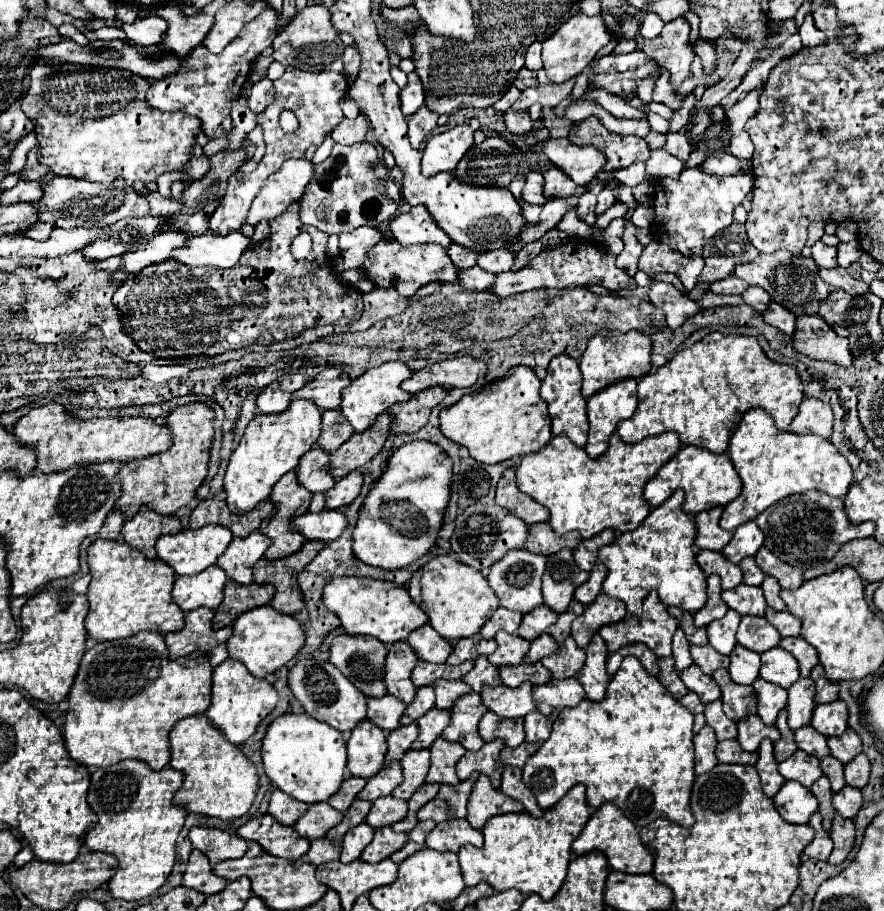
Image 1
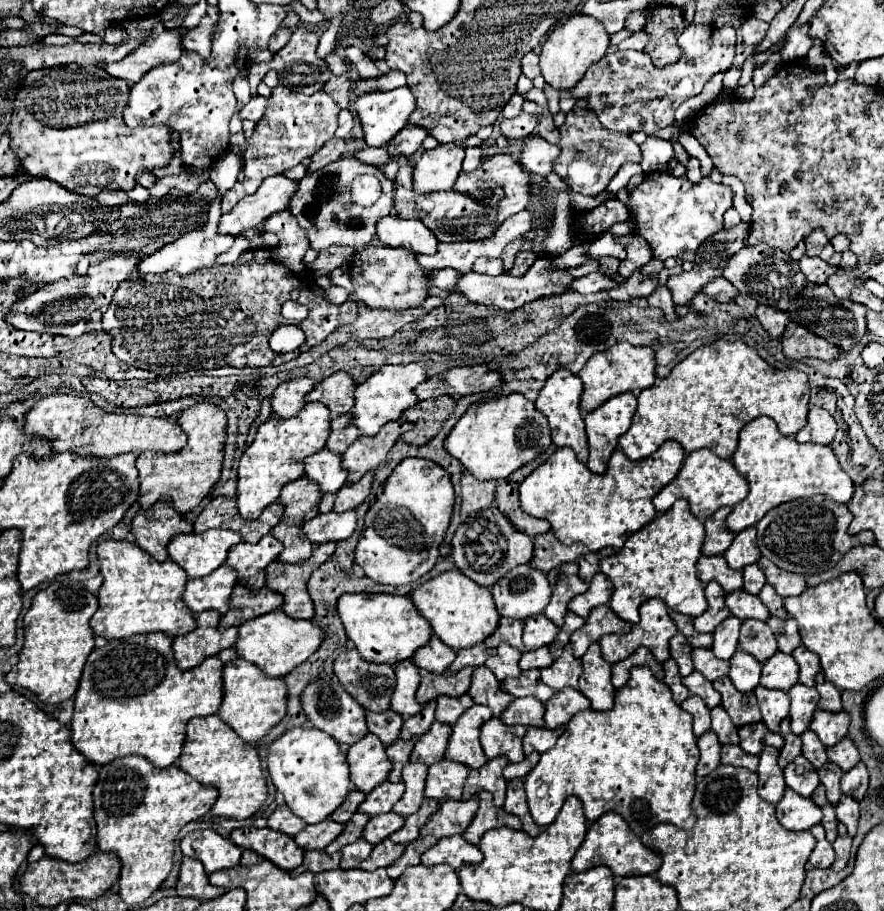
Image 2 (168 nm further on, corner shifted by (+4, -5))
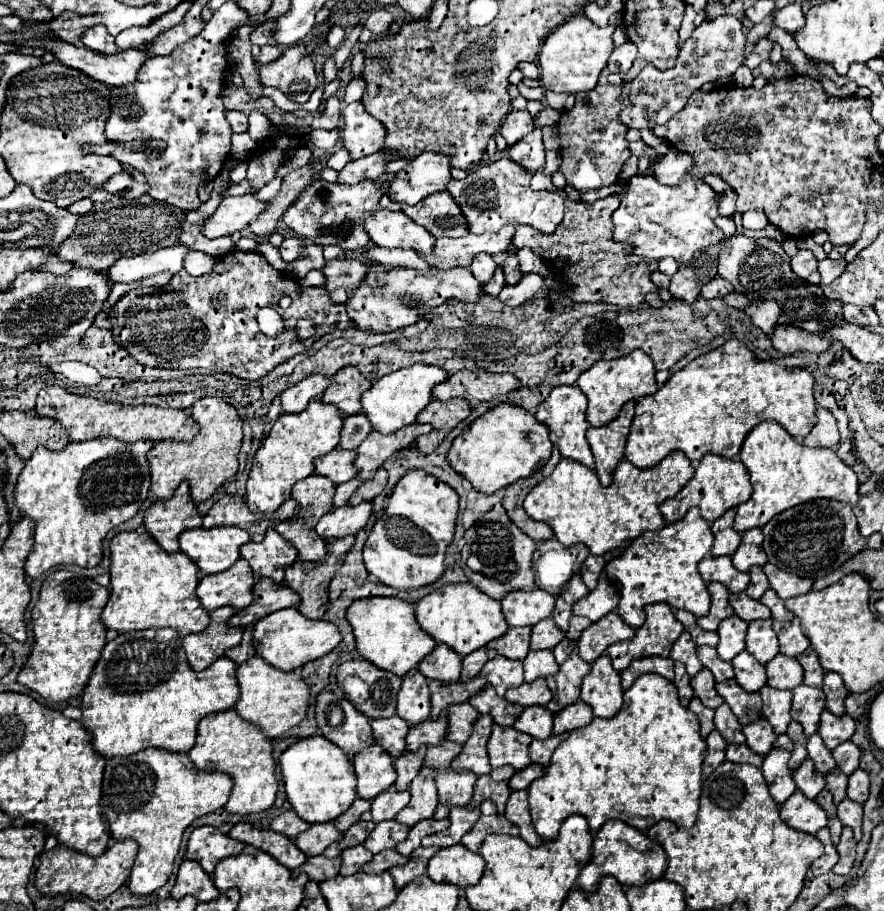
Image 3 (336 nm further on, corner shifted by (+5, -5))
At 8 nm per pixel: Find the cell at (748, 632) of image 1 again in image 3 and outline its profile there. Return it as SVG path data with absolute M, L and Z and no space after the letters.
M772 619L766 621L752 621L748 625L748 635L746 635L746 649L760 661L768 663L780 653L778 637L772 629Z

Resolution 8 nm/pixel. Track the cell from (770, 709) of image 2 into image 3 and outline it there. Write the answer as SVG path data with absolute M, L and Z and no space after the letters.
M764 685L760 689L760 697L764 701L764 707L762 707L762 713L764 717L772 723L774 731L780 735L780 733L786 733L786 727L788 723L792 721L790 717L790 707L792 707L792 691L776 691L768 685Z

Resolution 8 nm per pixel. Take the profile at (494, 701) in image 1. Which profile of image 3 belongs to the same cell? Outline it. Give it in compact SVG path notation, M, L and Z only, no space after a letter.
M526 707L524 713L518 717L514 727L522 733L532 735L534 739L546 739L552 735L552 721L554 715L546 707Z

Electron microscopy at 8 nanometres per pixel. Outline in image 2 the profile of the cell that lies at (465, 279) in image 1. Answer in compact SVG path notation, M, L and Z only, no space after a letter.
M439 269L439 271L427 271L433 285L437 285L443 291L455 291L461 275L453 269Z

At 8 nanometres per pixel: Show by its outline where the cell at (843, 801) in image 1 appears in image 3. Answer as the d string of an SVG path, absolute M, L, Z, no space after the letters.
M844 799L838 805L838 819L854 829L854 839L860 841L862 837L862 805L854 803L850 799Z

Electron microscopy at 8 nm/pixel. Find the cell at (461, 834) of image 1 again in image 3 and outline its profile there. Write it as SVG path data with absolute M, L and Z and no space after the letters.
M464 845L440 849L428 863L428 877L436 883L452 883L458 887L476 885L484 873L482 855L468 851Z

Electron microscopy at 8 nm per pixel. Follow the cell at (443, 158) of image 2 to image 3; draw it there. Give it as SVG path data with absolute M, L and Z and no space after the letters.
M422 153L398 171L390 181L388 197L396 203L416 205L424 197L444 191L450 177L450 157L440 153Z

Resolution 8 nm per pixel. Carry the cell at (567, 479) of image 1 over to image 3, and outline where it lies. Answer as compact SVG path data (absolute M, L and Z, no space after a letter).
M674 451L652 469L636 469L632 463L622 461L612 485L602 487L592 469L572 459L562 459L554 473L528 493L524 509L532 519L550 525L562 545L584 543L592 555L604 555L610 549L626 549L646 531L660 531L666 525L660 505L664 499L672 499L692 479L692 473L694 467L688 457Z

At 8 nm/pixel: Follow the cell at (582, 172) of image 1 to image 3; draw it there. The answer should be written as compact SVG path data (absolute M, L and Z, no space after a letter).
M534 129L524 139L520 139L516 145L510 147L510 159L532 173L544 165L544 155L546 155L546 151L542 145L540 129Z

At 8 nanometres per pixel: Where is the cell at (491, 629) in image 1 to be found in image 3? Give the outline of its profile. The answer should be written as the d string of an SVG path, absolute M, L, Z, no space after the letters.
M512 627L504 637L490 641L486 647L494 649L506 659L524 661L530 651L530 627Z

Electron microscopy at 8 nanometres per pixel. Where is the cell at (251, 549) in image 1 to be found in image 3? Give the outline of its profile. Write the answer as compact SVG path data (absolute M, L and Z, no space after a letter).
M274 527L268 529L262 543L246 543L244 549L240 549L242 559L246 559L254 571L254 579L270 577L278 583L284 581L284 569L298 561L296 547L286 541L280 533L276 533Z

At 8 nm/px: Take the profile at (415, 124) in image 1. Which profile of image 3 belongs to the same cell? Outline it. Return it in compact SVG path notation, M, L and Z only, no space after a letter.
M374 153L374 155L368 155L364 159L358 159L358 161L350 161L340 173L338 173L338 181L336 183L348 183L348 185L354 185L354 183L360 183L360 181L366 181L366 179L378 179L382 173L384 173L384 167L394 159L394 155L384 155L384 153Z

